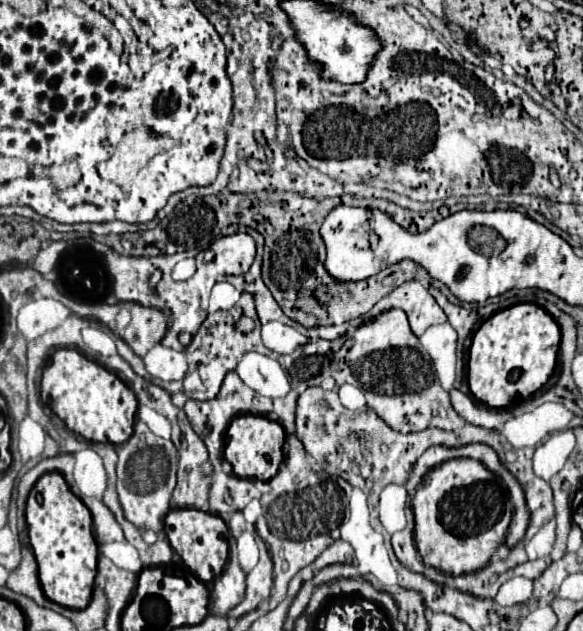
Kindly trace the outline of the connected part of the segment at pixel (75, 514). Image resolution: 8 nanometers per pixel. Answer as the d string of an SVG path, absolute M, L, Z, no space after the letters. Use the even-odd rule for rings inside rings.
M44 473L34 483L26 501L26 523L46 599L68 609L84 609L92 595L98 547L92 535L90 511L68 489L60 473Z

